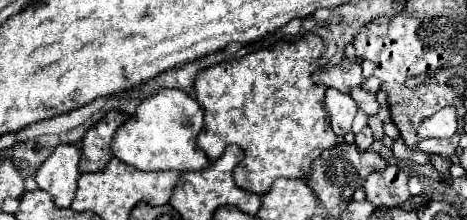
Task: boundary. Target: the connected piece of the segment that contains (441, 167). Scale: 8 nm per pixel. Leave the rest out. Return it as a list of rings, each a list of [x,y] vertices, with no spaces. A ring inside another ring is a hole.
[[[434,154],[434,156],[432,156],[432,166],[434,166],[434,170],[436,170],[438,174],[442,174],[444,178],[450,178],[450,176],[448,176],[448,170],[450,170],[450,160],[448,160],[448,158],[442,158],[442,156]]]

